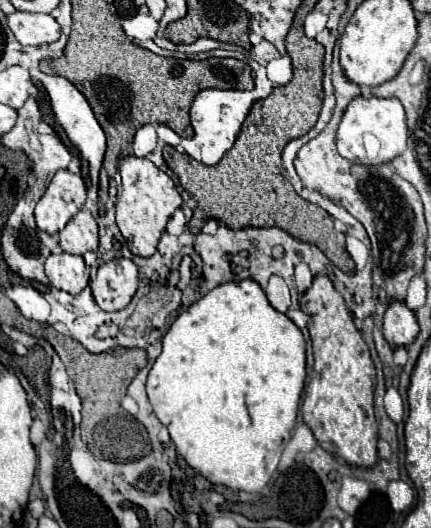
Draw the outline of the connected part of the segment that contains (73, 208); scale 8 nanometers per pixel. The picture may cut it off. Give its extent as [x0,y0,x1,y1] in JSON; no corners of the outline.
[36,170,86,234]

